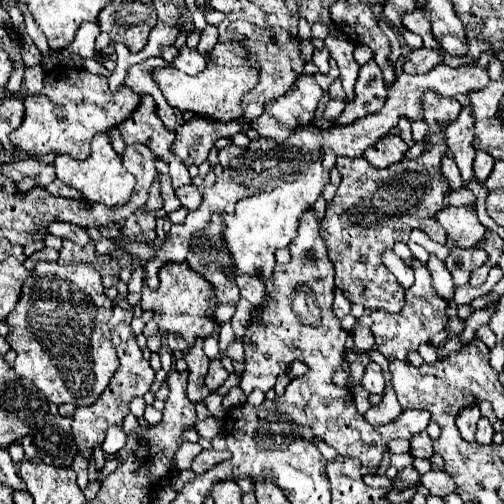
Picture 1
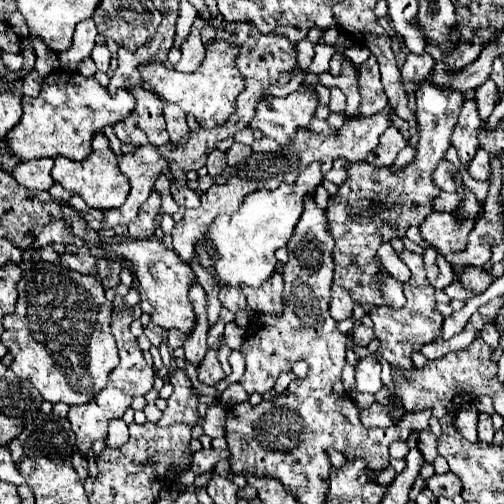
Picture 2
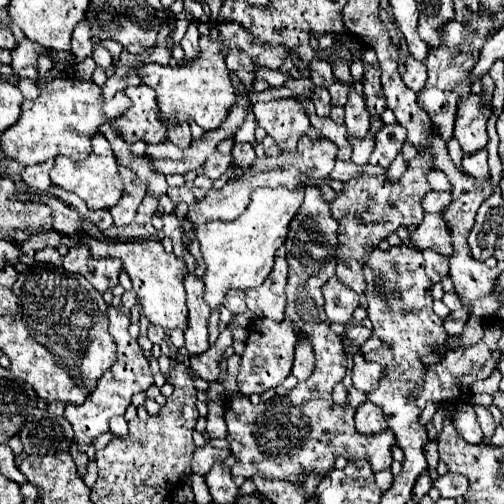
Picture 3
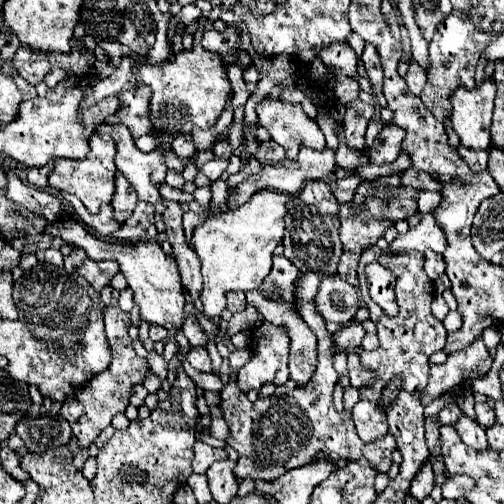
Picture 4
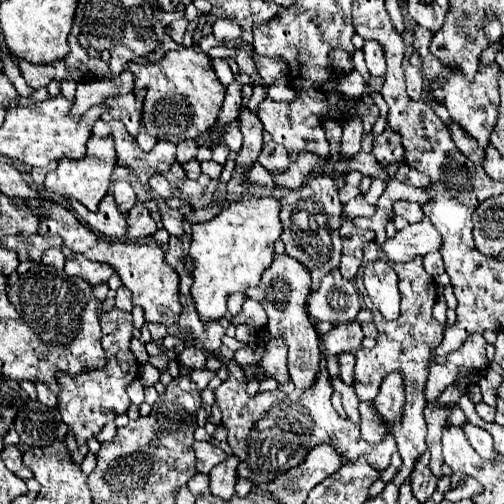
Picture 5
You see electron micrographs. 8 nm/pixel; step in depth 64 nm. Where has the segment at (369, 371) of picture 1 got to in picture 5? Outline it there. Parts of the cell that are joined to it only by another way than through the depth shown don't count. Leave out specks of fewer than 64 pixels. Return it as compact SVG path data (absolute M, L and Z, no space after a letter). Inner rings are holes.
M340 354L340 378L346 384L354 384L354 364L356 364L356 356L354 354Z

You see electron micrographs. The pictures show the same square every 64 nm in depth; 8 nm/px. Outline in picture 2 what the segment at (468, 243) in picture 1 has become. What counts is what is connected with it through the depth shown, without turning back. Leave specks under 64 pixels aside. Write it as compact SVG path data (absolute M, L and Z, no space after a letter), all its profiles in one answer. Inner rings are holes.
M432 212L420 226L424 240L442 256L460 252L468 244L468 232L474 228L474 218L458 212Z

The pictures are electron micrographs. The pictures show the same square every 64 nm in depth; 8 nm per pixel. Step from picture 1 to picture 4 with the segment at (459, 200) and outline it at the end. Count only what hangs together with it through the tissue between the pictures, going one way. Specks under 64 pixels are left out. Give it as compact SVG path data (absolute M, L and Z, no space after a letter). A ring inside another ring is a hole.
M420 192L418 196L418 206L420 206L420 212L426 214L426 212L434 212L434 208L438 208L438 204L442 202L442 194L440 192Z

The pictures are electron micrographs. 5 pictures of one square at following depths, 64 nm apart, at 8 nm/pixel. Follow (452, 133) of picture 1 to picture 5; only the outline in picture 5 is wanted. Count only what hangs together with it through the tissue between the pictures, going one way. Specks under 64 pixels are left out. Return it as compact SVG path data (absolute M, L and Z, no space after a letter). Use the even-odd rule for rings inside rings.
M414 26L414 48L418 50L420 58L422 58L422 68L424 68L424 76L426 78L436 78L436 76L444 76L446 82L442 86L438 84L432 84L432 92L436 98L440 98L444 102L444 106L448 108L450 112L450 118L462 126L466 130L468 136L472 136L480 148L486 148L490 144L490 132L492 132L492 126L498 118L498 104L500 104L500 94L498 94L498 76L500 76L500 66L498 64L490 64L490 66L484 66L480 68L480 76L478 76L478 82L468 82L466 76L456 70L456 68L446 68L444 64L440 64L440 60L436 56L432 56L430 52L430 40L432 40L432 34L428 34L424 30L424 34L418 30L422 30L420 26Z

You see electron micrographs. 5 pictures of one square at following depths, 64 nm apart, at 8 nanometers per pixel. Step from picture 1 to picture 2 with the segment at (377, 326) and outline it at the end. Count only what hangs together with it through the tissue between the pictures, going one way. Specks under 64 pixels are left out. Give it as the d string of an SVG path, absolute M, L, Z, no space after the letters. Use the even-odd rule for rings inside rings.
M404 250L400 254L400 258L412 270L410 282L404 284L404 294L406 294L406 300L408 300L406 306L402 310L390 310L390 308L384 308L384 306L376 306L376 308L370 308L368 316L374 322L374 334L376 334L376 340L380 342L378 354L382 358L386 358L390 362L390 366L400 366L406 372L406 370L412 370L414 368L410 354L412 352L418 352L424 344L434 342L434 340L438 340L442 336L444 316L436 308L434 288L430 286L428 278L426 278L426 270L424 270L422 256L418 256L418 254L410 252L410 250Z

